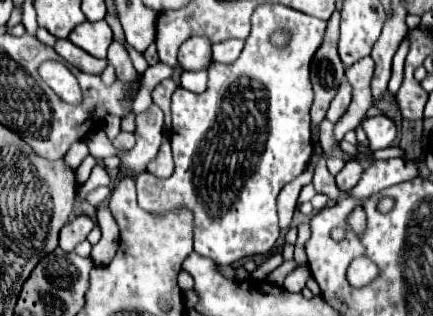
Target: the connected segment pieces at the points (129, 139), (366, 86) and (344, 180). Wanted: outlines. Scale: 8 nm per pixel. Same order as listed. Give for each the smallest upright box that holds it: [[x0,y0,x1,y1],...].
[[112,132,134,150],[334,56,374,142],[336,160,364,192]]

